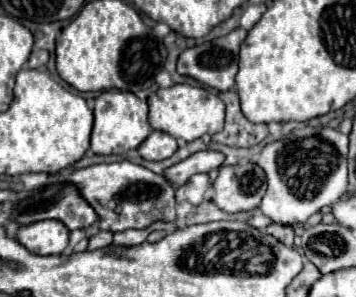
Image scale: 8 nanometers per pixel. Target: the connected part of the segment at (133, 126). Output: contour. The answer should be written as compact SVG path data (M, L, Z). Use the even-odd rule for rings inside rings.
M104 91L96 97L94 105L94 129L90 137L90 149L96 155L124 155L136 149L152 131L148 121L148 103L138 99L130 91Z

